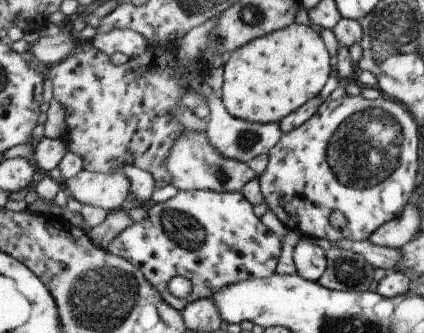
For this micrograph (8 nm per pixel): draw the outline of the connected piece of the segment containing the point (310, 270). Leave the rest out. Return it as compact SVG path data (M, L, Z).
M297 236L297 244L292 250L292 261L296 273L305 280L316 282L325 270L324 250L305 236Z

